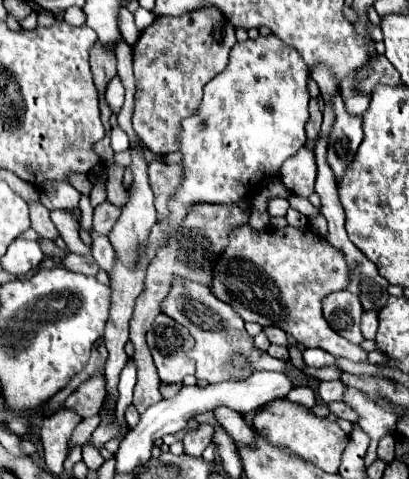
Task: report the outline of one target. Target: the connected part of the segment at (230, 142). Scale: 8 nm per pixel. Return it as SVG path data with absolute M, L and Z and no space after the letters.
M276 35L258 37L254 41L236 43L230 53L230 63L206 87L198 113L182 121L180 151L184 165L184 179L176 197L170 201L170 221L154 225L150 243L140 251L136 269L124 267L118 259L110 277L112 309L104 331L108 349L106 361L106 389L110 393L110 409L118 399L118 375L128 363L124 345L128 341L128 323L134 301L144 287L146 267L156 255L156 249L178 227L186 211L194 203L236 203L256 181L280 175L282 163L292 157L306 143L304 125L308 121L308 67L296 49L282 43Z

